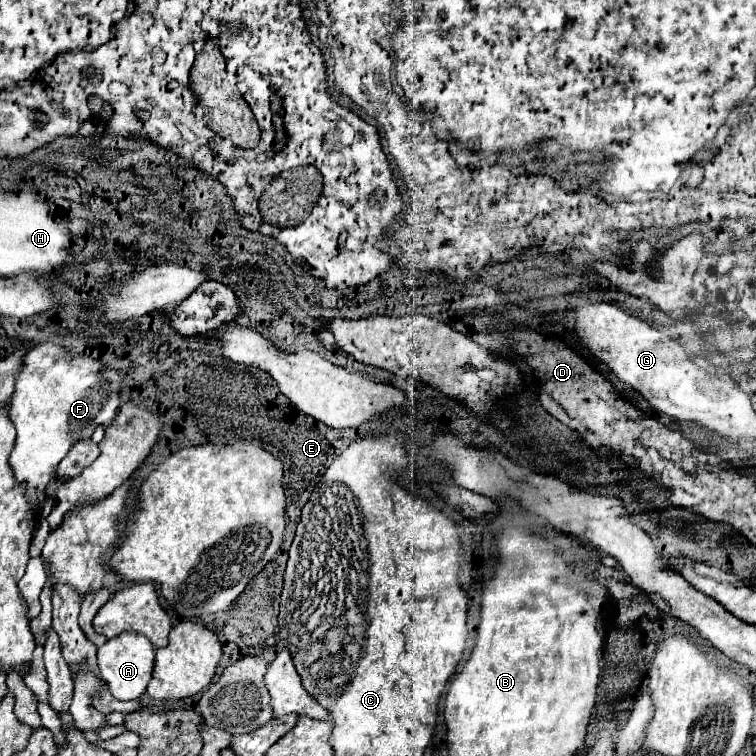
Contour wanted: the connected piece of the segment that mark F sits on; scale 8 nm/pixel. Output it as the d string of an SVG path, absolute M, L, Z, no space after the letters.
M47 342L23 358L23 368L15 376L15 392L9 404L9 420L17 436L9 464L17 484L25 484L27 498L39 506L45 488L55 480L59 462L79 440L89 440L97 426L107 426L119 408L121 376L117 370L103 370L101 362L85 356L71 356L59 342Z

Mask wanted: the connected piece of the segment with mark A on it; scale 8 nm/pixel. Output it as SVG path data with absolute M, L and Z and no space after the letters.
M125 632L125 634L119 634L119 636L107 640L97 650L97 660L99 660L101 678L107 682L111 694L117 700L137 700L145 692L149 680L153 678L155 648L145 636L135 634L135 632Z

